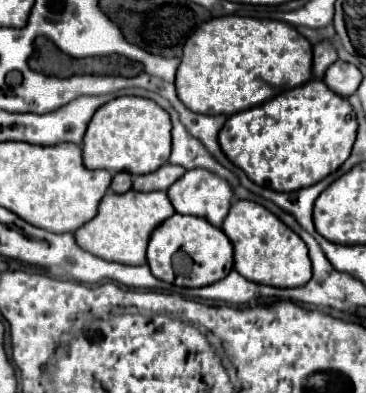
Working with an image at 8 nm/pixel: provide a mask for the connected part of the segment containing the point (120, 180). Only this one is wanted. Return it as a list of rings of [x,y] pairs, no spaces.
[[[116,173],[114,177],[112,177],[112,185],[110,185],[110,189],[114,191],[114,193],[126,193],[128,189],[132,187],[132,175],[130,173]]]

